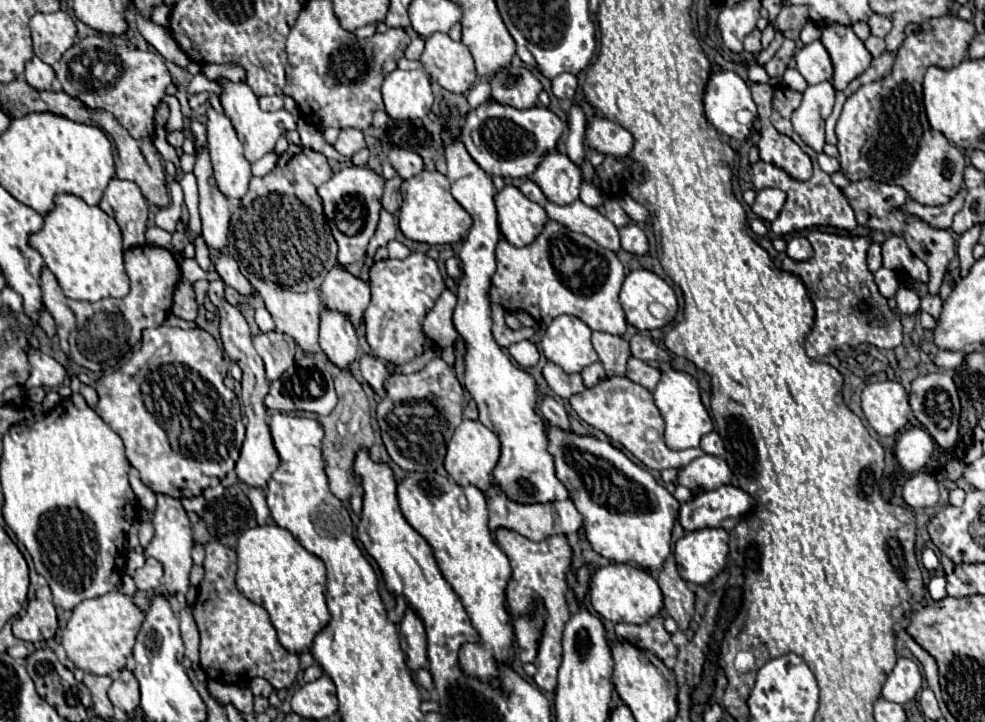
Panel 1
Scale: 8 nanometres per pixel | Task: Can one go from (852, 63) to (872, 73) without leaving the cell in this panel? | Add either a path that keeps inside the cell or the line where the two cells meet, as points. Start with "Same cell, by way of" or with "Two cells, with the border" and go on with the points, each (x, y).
Two cells, with the border (836, 92), (844, 91), (862, 72), (864, 72), (864, 70), (866, 70), (866, 68), (868, 68), (868, 66), (871, 64), (872, 58)

